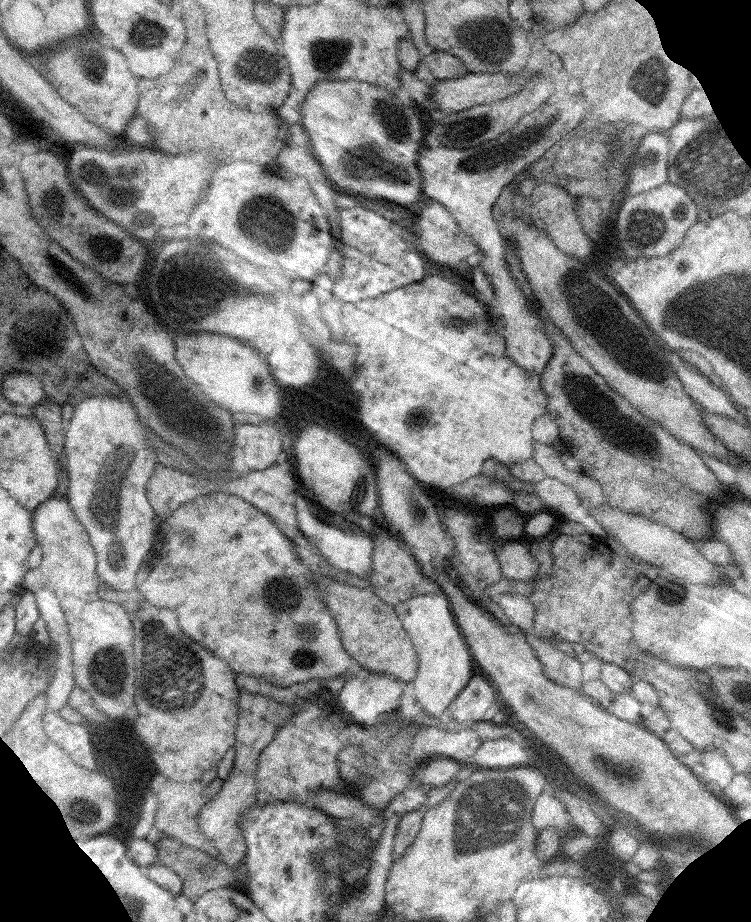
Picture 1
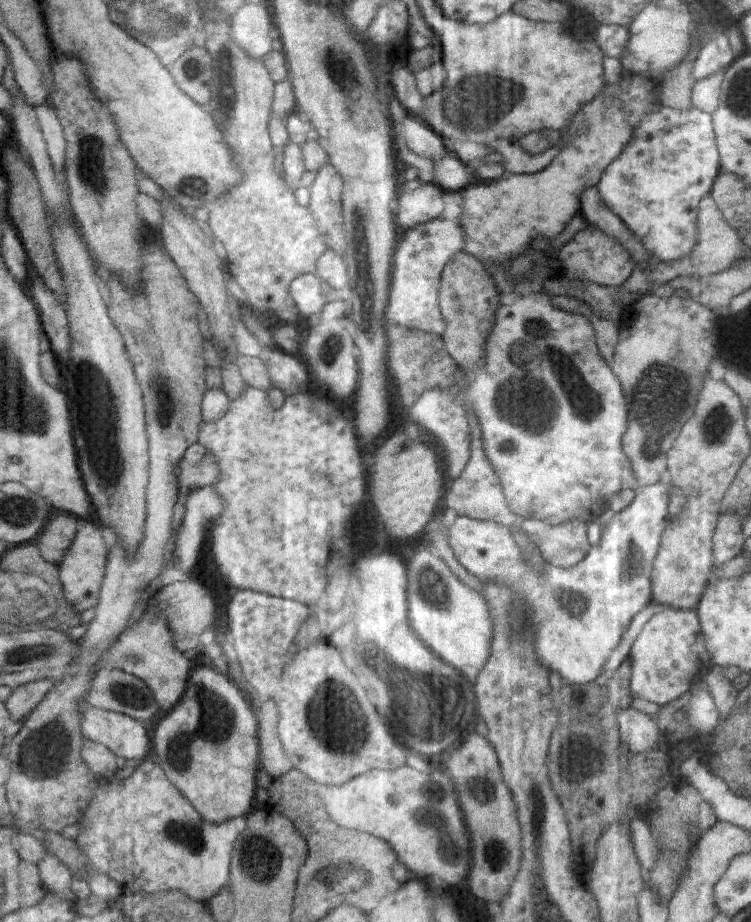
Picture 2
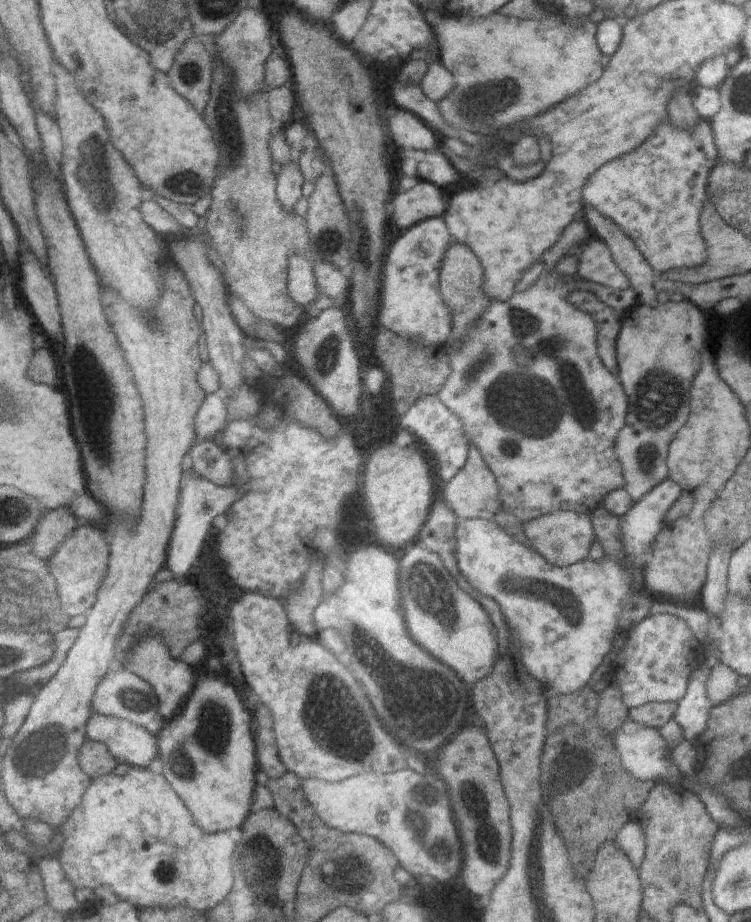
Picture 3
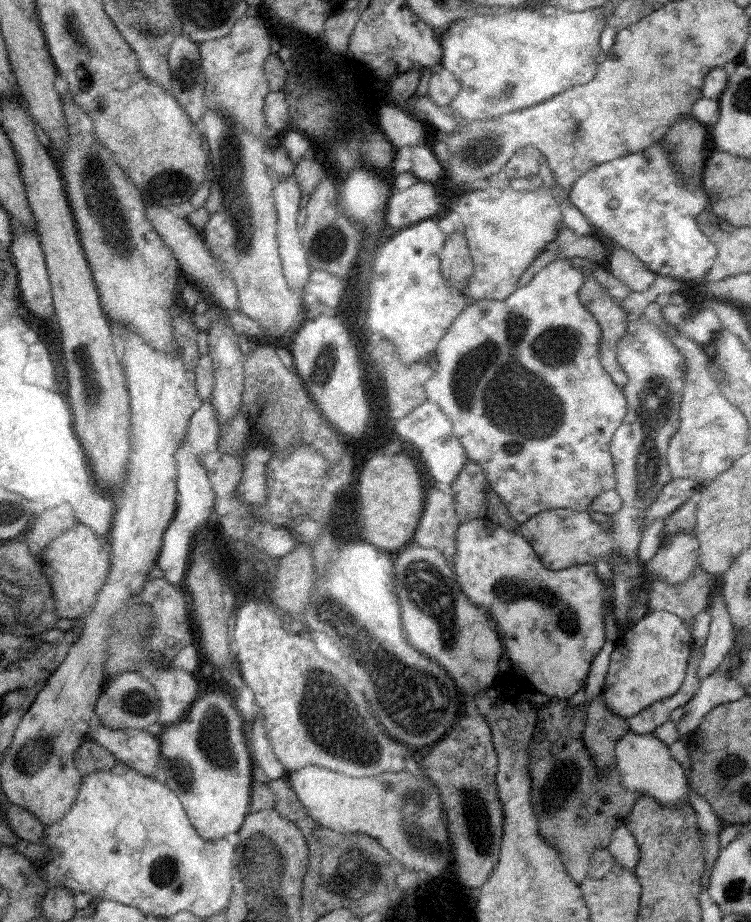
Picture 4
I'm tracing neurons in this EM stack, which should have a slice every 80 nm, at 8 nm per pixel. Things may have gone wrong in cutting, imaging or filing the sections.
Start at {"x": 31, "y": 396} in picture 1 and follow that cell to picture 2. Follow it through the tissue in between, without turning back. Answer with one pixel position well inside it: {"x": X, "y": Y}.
{"x": 638, "y": 731}

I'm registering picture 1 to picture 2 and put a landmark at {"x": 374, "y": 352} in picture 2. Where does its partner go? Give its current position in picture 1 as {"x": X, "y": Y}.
{"x": 436, "y": 552}

